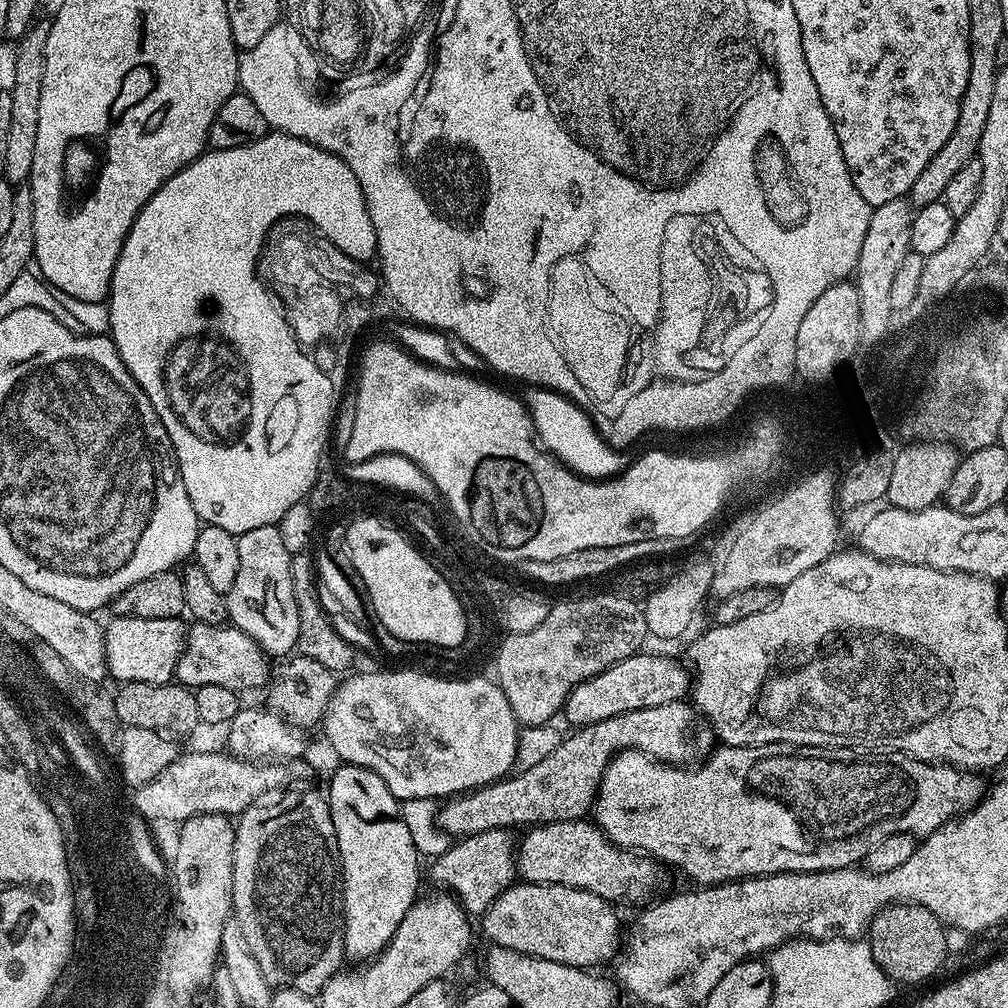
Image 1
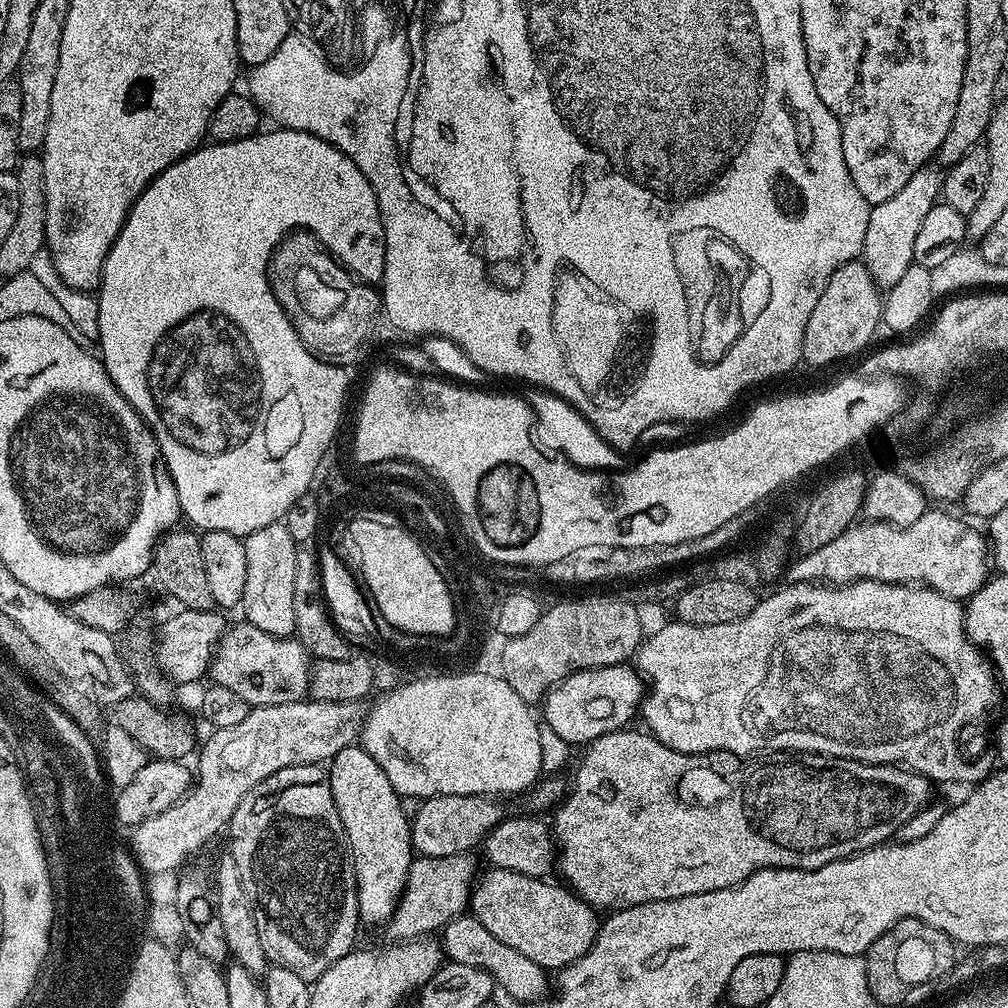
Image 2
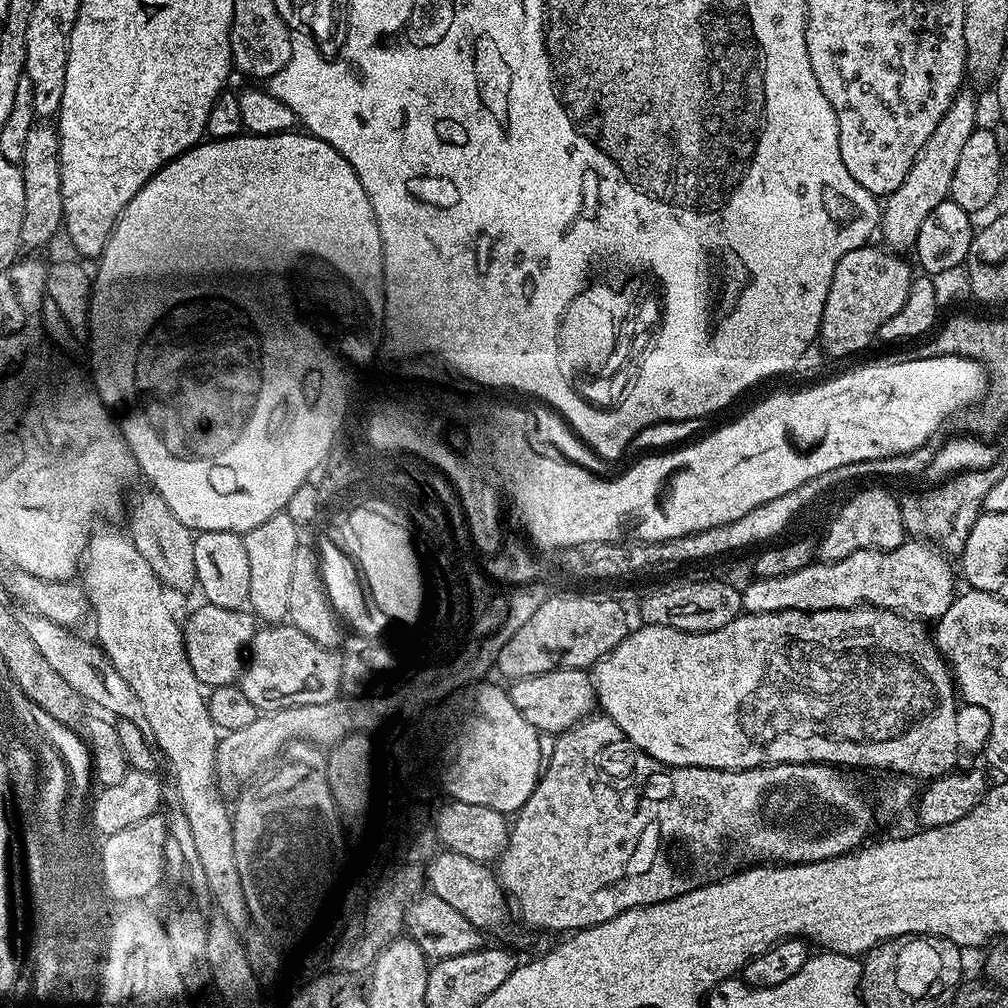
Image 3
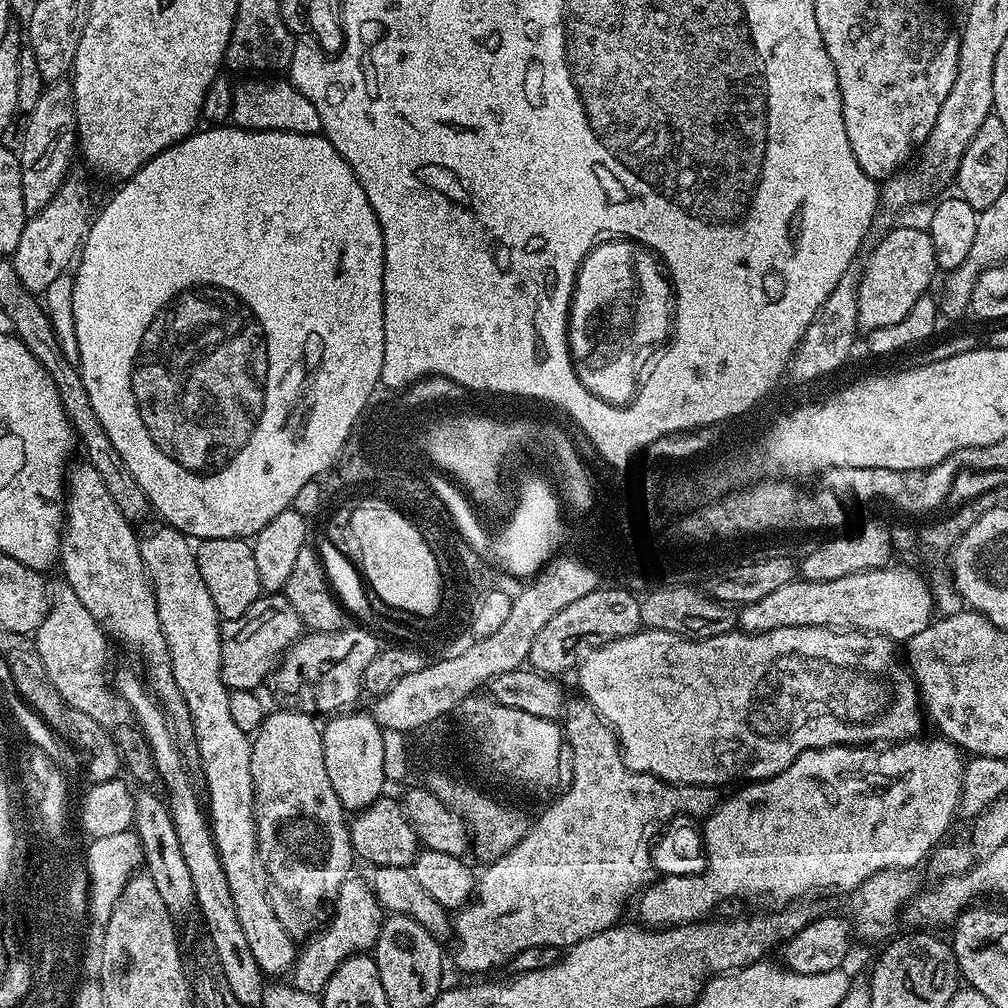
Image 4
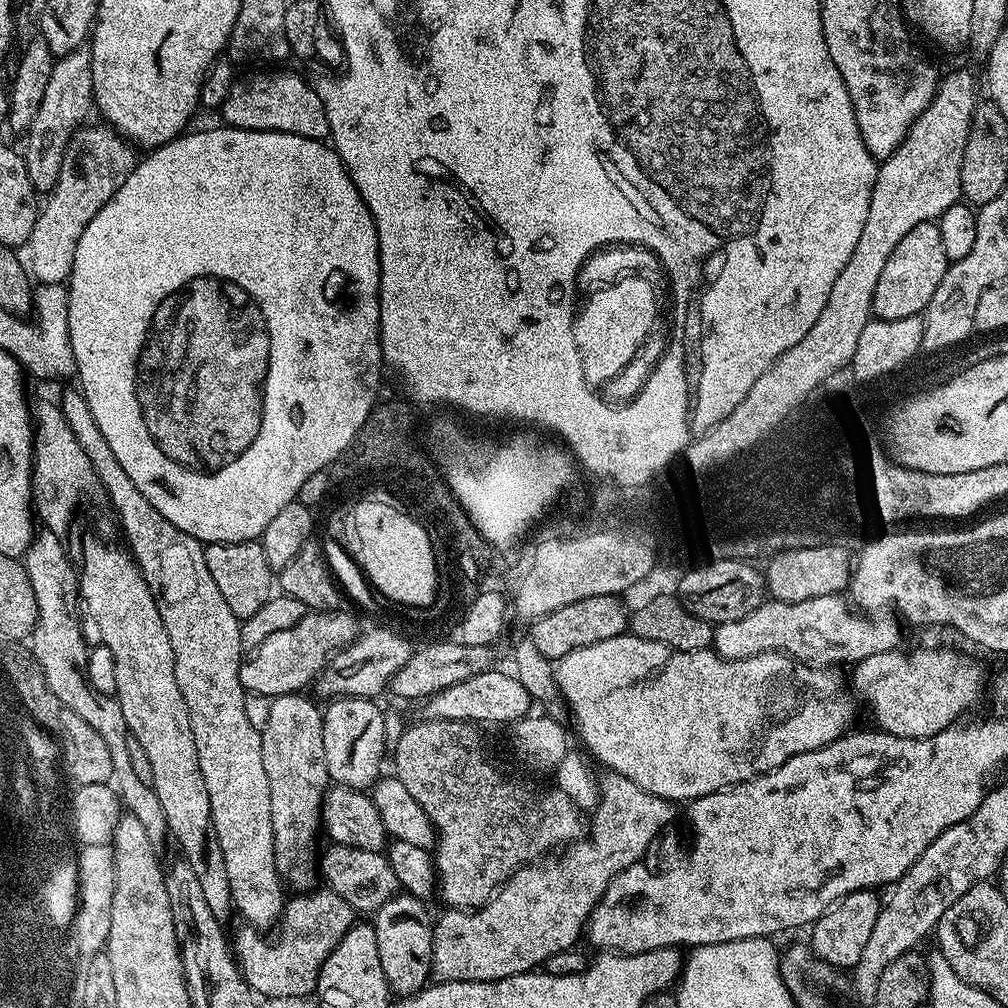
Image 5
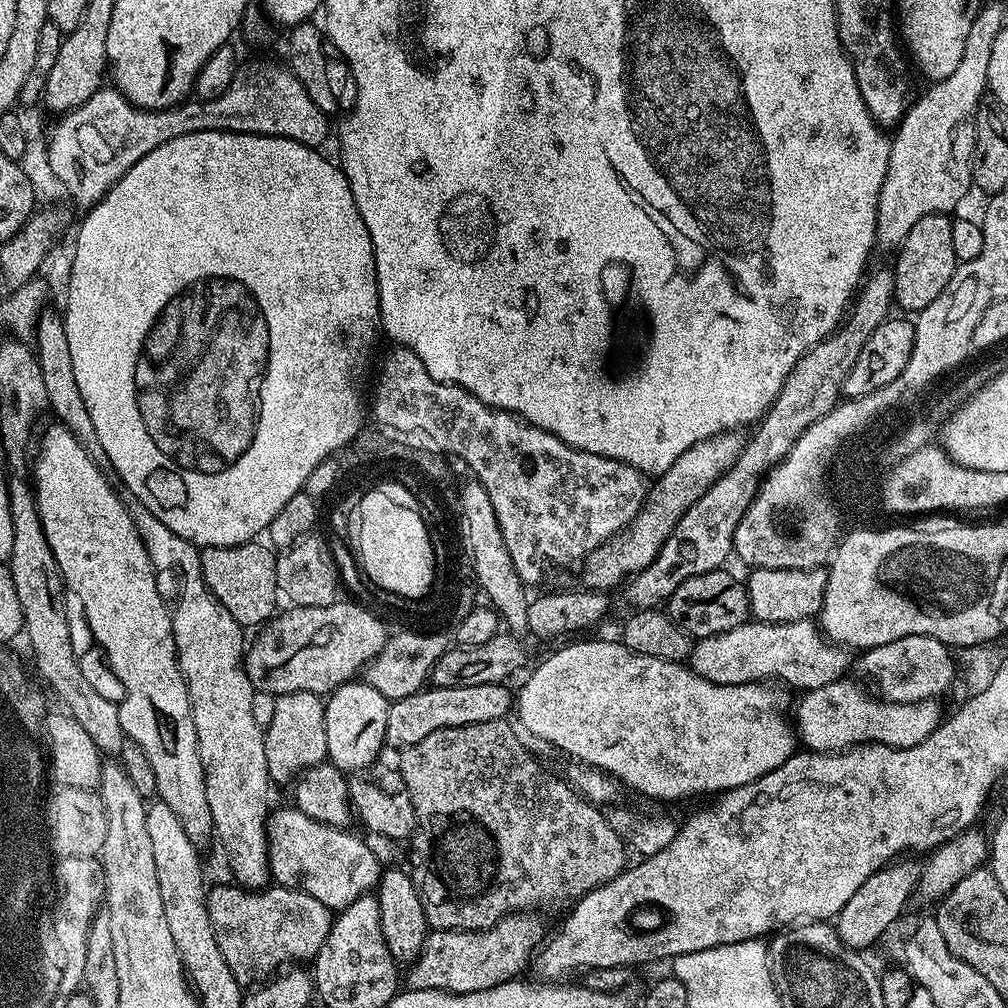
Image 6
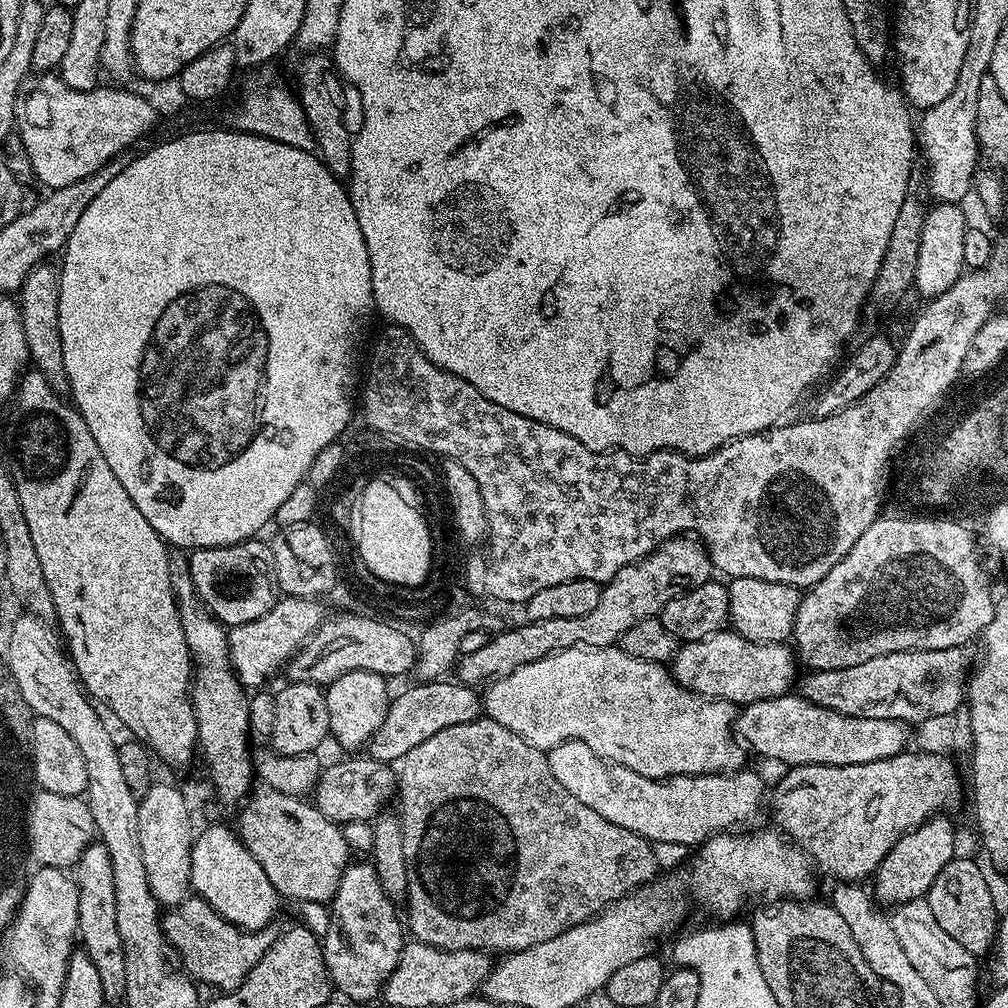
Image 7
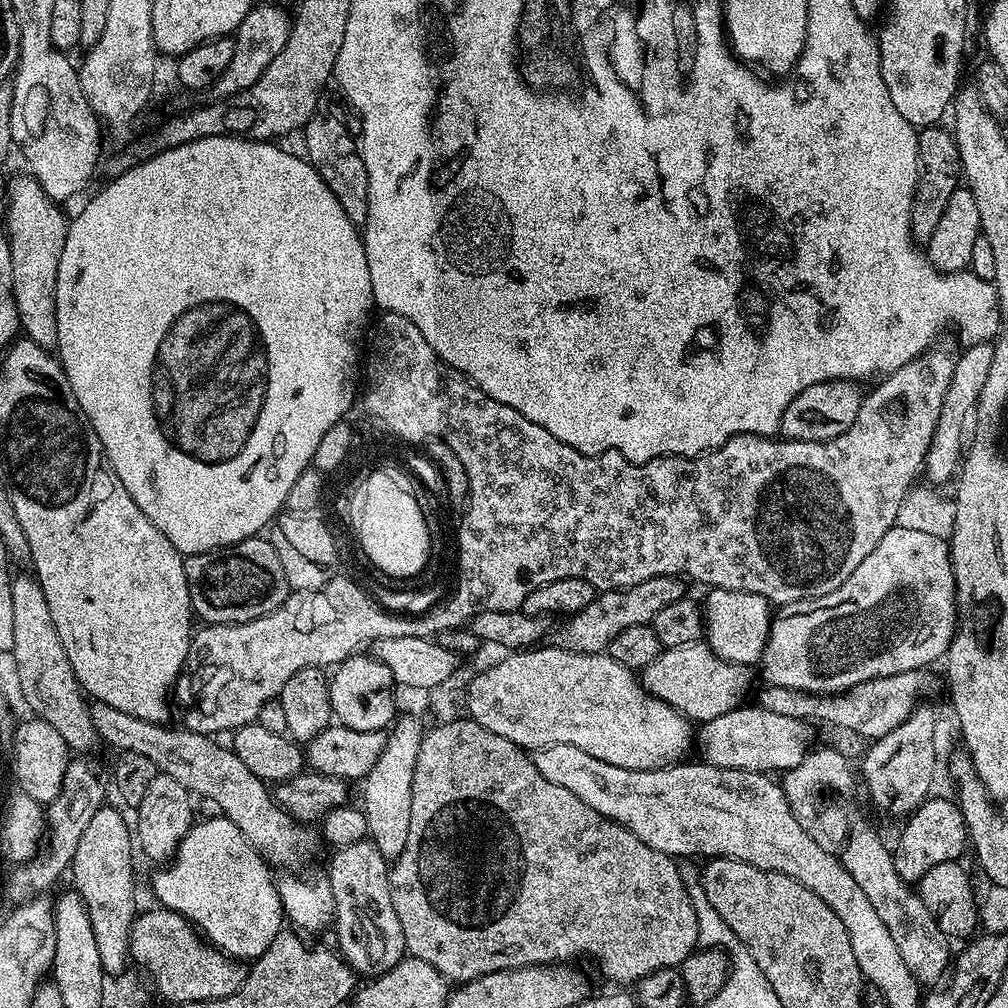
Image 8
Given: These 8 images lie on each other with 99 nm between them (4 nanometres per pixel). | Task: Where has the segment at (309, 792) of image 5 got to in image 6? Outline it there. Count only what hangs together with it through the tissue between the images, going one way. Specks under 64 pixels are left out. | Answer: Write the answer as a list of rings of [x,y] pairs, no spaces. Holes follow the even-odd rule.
[[[291,692],[276,697],[274,718],[271,719],[268,728],[264,729],[268,779],[273,785],[287,785],[295,781],[301,772],[328,760],[324,706],[325,701],[321,697],[309,692]]]

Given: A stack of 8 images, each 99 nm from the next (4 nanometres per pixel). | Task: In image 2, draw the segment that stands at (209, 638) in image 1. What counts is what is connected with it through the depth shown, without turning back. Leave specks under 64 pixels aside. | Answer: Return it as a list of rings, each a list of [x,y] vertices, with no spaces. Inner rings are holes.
[[[241,622],[227,629],[212,655],[212,684],[234,690],[250,706],[274,706],[302,700],[308,696],[312,664],[308,652],[295,638],[271,636],[258,626]]]

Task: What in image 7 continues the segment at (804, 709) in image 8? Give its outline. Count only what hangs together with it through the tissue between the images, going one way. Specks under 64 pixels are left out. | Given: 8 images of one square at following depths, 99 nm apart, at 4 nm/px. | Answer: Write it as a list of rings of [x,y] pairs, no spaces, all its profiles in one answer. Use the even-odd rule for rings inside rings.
[[[971,645],[947,647],[944,650],[896,651],[894,654],[879,655],[870,658],[861,665],[848,666],[846,670],[809,671],[808,676],[801,675],[798,680],[799,695],[805,696],[823,708],[834,710],[860,718],[876,718],[879,721],[902,721],[907,724],[919,724],[932,716],[940,716],[955,711],[966,698],[966,679],[974,663],[974,650]]]

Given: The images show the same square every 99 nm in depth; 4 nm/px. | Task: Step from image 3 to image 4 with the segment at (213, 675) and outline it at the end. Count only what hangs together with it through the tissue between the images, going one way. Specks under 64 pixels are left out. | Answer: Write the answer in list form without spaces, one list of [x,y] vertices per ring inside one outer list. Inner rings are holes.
[[[264,594],[237,620],[225,620],[220,626],[222,642],[222,680],[231,691],[253,691],[271,677],[283,653],[302,635],[298,610],[282,594]]]

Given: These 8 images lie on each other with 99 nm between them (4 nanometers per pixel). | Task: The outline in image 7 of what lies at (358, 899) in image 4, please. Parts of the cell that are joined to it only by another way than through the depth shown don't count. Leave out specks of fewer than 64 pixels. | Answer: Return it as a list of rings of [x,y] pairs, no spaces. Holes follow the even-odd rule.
[[[195,894],[169,907],[163,913],[162,923],[165,941],[171,947],[173,944],[177,954],[184,959],[183,971],[201,985],[213,984],[221,993],[235,992],[277,938],[277,933],[271,927],[261,928],[259,932],[245,932],[237,924],[222,918],[214,906]]]

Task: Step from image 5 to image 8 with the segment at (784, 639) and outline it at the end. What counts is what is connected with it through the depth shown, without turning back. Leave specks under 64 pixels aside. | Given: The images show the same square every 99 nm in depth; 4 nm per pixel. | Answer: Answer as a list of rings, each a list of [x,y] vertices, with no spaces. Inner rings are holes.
[[[697,642],[664,648],[658,658],[650,662],[650,666],[643,668],[642,683],[649,692],[689,720],[703,722],[718,718],[718,714],[726,714],[747,701],[744,699],[748,691],[749,696],[753,691],[752,672],[749,665],[731,664],[718,659],[707,643]]]

